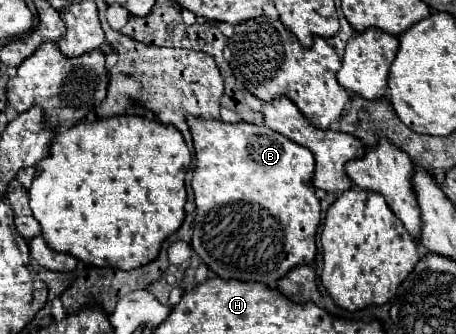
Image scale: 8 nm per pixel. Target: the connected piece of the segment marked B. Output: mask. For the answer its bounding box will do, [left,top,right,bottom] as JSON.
[187,115,321,289]

